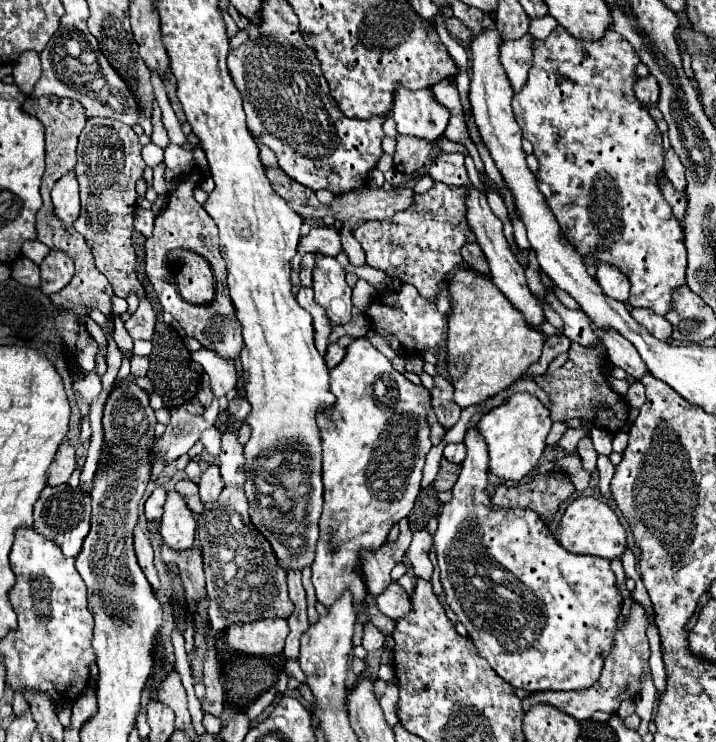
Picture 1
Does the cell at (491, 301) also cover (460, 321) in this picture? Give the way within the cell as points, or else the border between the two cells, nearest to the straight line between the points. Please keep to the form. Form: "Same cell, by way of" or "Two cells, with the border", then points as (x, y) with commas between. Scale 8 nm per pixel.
Same cell, by way of (477, 310)

